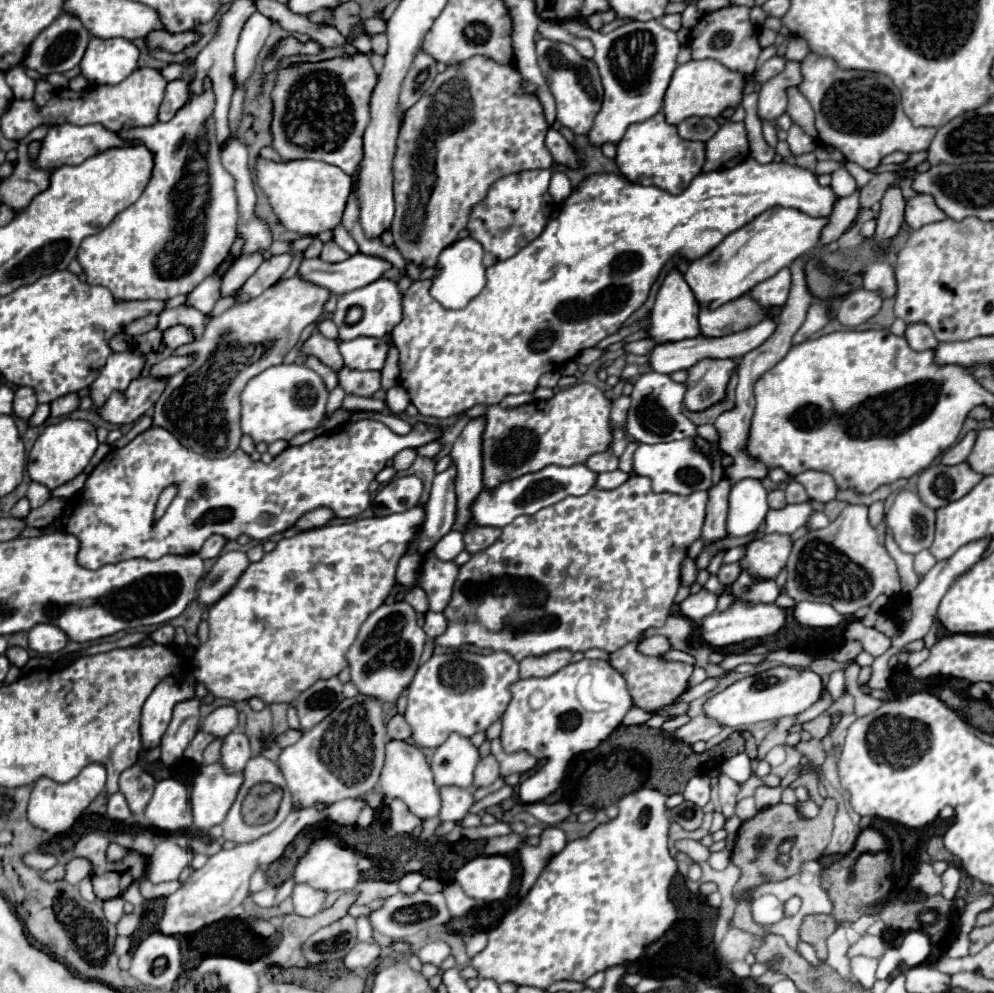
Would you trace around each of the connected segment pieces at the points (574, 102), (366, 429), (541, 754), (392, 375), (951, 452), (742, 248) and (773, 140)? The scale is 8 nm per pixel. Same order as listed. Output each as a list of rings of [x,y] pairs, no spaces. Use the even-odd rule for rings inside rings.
[[[546,38],[536,42],[536,52],[538,52],[538,62],[544,72],[544,78],[550,86],[550,92],[556,98],[558,122],[570,128],[574,134],[588,134],[588,130],[594,124],[594,116],[598,114],[598,108],[602,104],[602,94],[604,94],[596,64],[592,60],[582,58],[574,46],[546,40]]]
[[[358,420],[328,430],[298,448],[286,448],[270,464],[264,464],[260,460],[252,462],[250,456],[240,448],[226,458],[206,458],[182,446],[164,428],[148,428],[124,448],[110,450],[104,460],[92,470],[84,488],[66,500],[62,512],[62,528],[64,532],[74,534],[80,540],[76,562],[88,570],[98,570],[106,564],[130,558],[156,560],[158,556],[166,556],[166,552],[196,554],[212,534],[220,534],[226,540],[236,540],[240,534],[246,534],[252,540],[262,542],[272,534],[284,532],[302,514],[318,506],[332,508],[336,518],[354,518],[362,514],[370,504],[368,486],[374,476],[386,466],[386,462],[392,460],[400,450],[418,448],[436,440],[438,436],[438,430],[428,428],[424,424],[414,426],[412,432],[406,436],[398,436],[378,420]],[[170,484],[178,484],[178,494],[164,512],[164,516],[156,518],[154,510],[158,496]],[[200,484],[206,484],[206,494],[198,492]]]
[[[580,660],[564,666],[552,676],[546,678],[520,678],[510,686],[512,700],[508,710],[502,716],[502,748],[506,752],[526,750],[536,758],[546,758],[546,764],[520,784],[520,800],[524,804],[534,804],[550,796],[560,786],[562,772],[566,770],[566,762],[582,752],[594,750],[602,740],[606,740],[620,724],[624,714],[632,708],[632,700],[626,688],[626,680],[620,672],[608,666],[606,660]]]
[[[390,344],[390,356],[386,358],[386,366],[382,368],[382,390],[390,390],[398,384],[398,350]]]
[[[968,432],[958,444],[954,444],[952,448],[948,448],[946,452],[944,452],[944,458],[942,458],[942,462],[946,464],[946,466],[956,466],[956,464],[962,464],[966,458],[968,458],[968,454],[972,452],[972,446],[974,446],[974,440],[976,440],[976,432]]]
[[[770,208],[756,216],[750,224],[726,236],[712,252],[694,260],[686,270],[686,282],[690,284],[700,304],[718,308],[730,300],[752,290],[756,284],[768,280],[782,268],[790,266],[792,260],[804,256],[822,238],[822,230],[830,218],[812,218],[794,208]]]
[[[764,120],[762,124],[764,124],[764,140],[774,148],[778,144],[778,136],[776,136],[778,128],[776,128],[774,122],[768,122],[768,120]]]

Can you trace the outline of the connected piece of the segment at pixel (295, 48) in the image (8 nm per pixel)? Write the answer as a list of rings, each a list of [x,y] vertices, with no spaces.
[[[286,38],[282,40],[274,50],[272,50],[272,56],[270,60],[266,60],[264,64],[264,72],[270,72],[276,68],[278,60],[282,56],[288,56],[288,54],[318,54],[320,52],[320,46],[316,42],[308,42],[308,44],[300,44],[296,38]]]

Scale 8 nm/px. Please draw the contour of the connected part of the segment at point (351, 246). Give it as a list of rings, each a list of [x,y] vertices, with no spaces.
[[[342,226],[334,228],[334,242],[336,242],[342,250],[346,250],[350,256],[358,252],[358,246],[354,244],[354,238],[352,238],[352,236],[346,232],[346,228],[342,228]]]

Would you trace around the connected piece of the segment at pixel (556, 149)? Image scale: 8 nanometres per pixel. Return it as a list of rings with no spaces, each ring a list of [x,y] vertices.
[[[554,128],[548,130],[546,148],[550,150],[550,154],[552,154],[552,158],[554,158],[556,164],[566,166],[566,168],[570,168],[570,170],[574,170],[574,168],[580,166],[580,162],[578,162],[574,150],[572,150],[570,144],[566,142],[566,138],[564,138],[558,130],[554,130]]]

